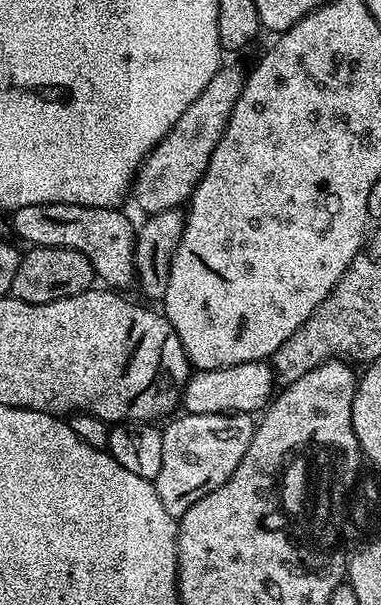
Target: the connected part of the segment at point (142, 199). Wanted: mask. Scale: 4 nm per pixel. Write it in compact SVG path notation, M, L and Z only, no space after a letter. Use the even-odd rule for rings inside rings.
M237 65L218 67L207 87L193 98L191 107L185 108L183 115L175 119L175 127L171 127L171 131L167 131L167 135L163 135L160 143L146 155L131 181L131 198L142 209L142 214L176 209L188 202L205 174L207 163L211 163L211 151L215 151L231 119L231 111L243 91L246 76L246 70Z

